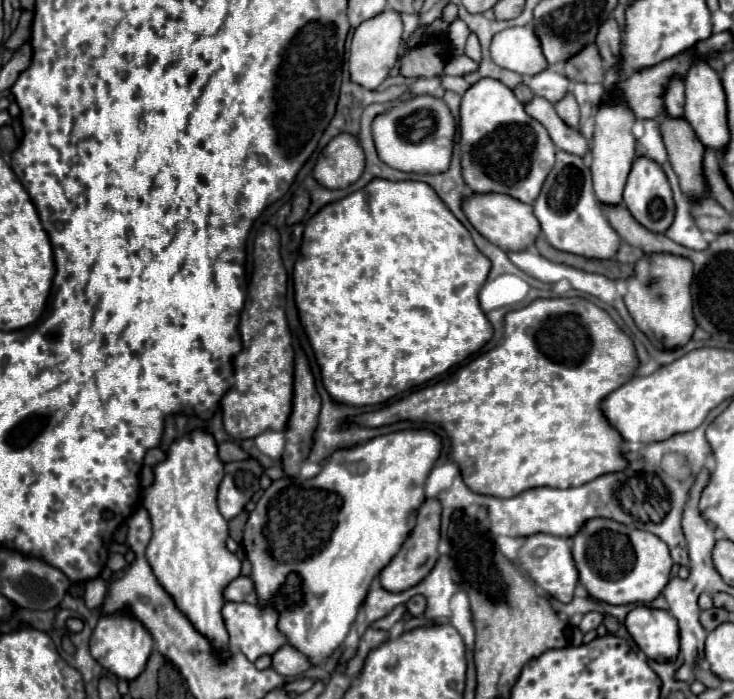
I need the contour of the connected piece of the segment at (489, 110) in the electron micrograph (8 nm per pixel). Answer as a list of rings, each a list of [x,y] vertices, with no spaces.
[[[480,80],[462,96],[460,104],[460,154],[462,178],[474,194],[506,194],[524,204],[532,204],[554,166],[556,146],[546,128],[526,114],[504,84]]]

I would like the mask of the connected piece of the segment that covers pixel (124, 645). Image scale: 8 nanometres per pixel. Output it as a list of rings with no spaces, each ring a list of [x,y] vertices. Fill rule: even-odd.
[[[114,614],[114,616],[102,616],[90,636],[90,654],[92,658],[116,680],[126,680],[132,682],[136,680],[144,668],[146,662],[152,654],[154,640],[150,640],[150,634],[138,624],[134,618],[126,614]]]

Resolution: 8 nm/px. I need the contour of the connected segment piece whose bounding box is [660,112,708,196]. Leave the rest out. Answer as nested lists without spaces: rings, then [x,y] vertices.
[[[664,112],[660,120],[660,134],[668,150],[670,164],[680,178],[682,192],[686,196],[690,196],[690,192],[698,192],[698,196],[708,196],[702,178],[704,144],[698,140],[686,118],[672,118]]]

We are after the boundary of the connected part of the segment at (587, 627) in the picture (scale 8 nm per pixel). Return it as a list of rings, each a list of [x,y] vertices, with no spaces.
[[[588,612],[588,614],[584,616],[582,624],[580,624],[580,630],[582,630],[584,634],[590,632],[590,630],[596,630],[596,628],[602,624],[602,620],[604,620],[602,614],[598,614],[598,612]]]

